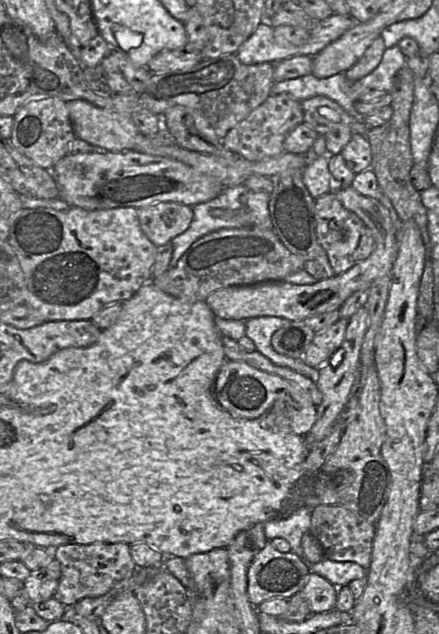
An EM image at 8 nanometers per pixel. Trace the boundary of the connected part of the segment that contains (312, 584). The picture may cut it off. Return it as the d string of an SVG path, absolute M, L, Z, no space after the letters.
M309 573L300 594L307 601L311 614L325 613L335 608L336 586L318 574Z

